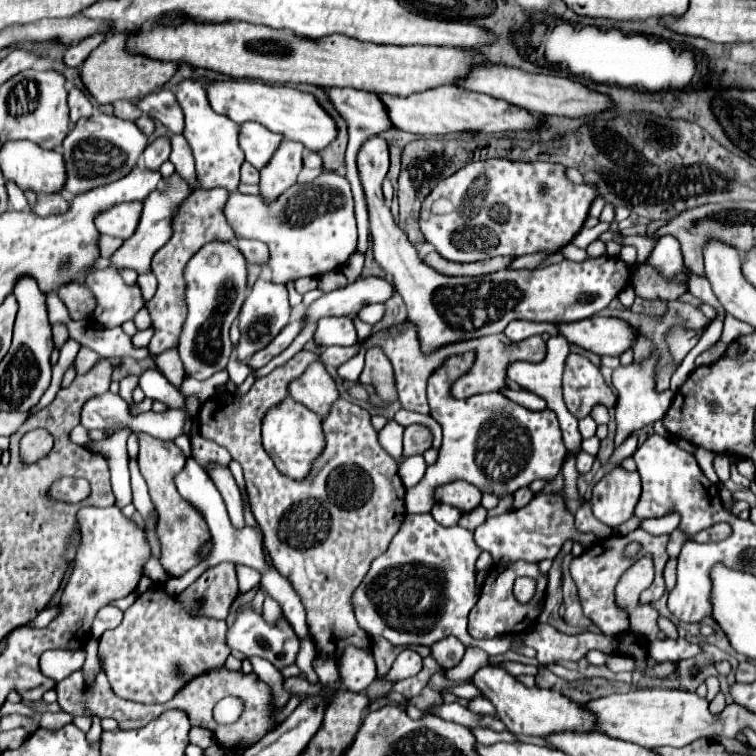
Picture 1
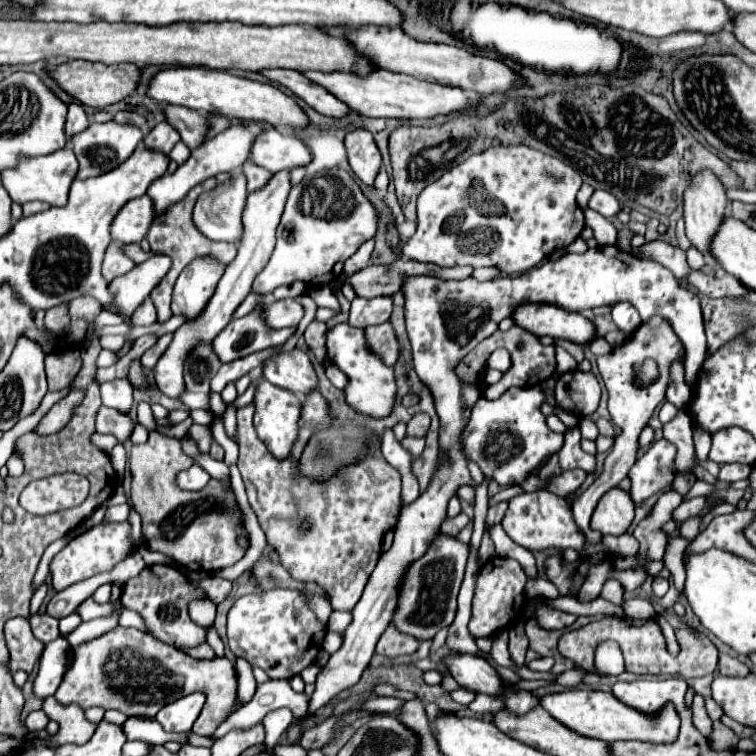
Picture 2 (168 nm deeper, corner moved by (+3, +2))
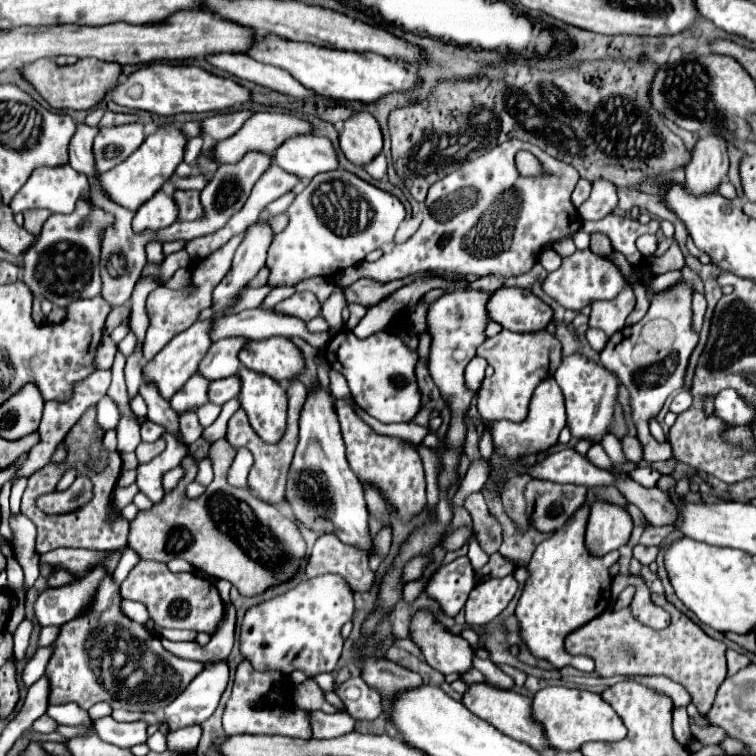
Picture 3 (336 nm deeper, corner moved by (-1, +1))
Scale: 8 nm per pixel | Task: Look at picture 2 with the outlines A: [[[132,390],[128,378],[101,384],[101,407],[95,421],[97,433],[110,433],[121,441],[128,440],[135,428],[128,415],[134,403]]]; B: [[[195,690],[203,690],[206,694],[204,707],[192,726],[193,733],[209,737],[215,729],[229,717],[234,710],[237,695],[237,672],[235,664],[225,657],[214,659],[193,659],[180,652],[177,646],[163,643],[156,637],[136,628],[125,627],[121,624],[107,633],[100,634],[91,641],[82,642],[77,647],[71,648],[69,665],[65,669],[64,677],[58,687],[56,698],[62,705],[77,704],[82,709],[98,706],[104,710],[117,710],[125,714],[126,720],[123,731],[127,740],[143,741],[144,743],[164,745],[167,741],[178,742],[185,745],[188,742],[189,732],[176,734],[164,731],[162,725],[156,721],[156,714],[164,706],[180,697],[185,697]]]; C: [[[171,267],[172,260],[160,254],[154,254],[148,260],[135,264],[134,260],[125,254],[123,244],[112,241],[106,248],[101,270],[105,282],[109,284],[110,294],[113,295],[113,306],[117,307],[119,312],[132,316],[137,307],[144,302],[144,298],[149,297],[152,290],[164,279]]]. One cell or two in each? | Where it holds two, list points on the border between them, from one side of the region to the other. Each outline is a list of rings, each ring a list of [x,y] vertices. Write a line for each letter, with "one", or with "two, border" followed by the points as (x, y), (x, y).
A: two, border (101, 406), (108, 406), (127, 414)
B: two, border (126, 718), (135, 715), (154, 718)
C: two, border (135, 265), (123, 275), (117, 276), (109, 284)

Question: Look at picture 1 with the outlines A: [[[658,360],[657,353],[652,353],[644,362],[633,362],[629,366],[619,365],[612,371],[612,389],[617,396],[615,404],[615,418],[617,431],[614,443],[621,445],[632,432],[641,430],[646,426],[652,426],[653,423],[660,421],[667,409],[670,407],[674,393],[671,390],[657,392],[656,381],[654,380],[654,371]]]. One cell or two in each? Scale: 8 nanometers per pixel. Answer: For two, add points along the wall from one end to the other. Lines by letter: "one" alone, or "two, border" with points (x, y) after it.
A: one

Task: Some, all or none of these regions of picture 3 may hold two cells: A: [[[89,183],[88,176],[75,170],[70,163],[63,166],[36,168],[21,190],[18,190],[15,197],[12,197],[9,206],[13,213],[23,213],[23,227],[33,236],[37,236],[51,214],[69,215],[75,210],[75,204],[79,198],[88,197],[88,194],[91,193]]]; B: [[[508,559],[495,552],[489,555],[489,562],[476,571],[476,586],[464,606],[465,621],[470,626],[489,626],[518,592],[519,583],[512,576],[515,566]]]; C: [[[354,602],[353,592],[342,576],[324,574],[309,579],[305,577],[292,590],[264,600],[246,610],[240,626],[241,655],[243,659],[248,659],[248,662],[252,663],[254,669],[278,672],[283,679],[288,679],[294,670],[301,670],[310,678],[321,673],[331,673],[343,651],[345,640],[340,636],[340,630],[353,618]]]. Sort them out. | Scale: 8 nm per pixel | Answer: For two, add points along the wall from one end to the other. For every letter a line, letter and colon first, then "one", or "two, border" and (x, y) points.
A: two, border (23, 213), (27, 209), (35, 207), (46, 208), (52, 213)
B: two, border (512, 574), (509, 573), (498, 577), (492, 576), (477, 581)
C: one

